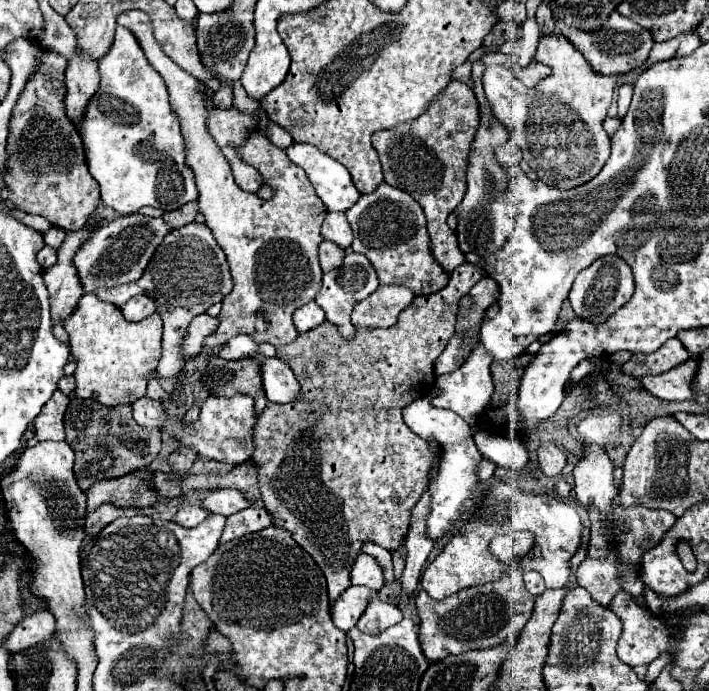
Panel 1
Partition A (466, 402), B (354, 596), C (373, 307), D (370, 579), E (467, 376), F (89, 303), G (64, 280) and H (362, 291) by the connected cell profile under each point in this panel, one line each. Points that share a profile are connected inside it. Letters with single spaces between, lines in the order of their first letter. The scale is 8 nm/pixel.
A E
B
C
D
F
G
H

